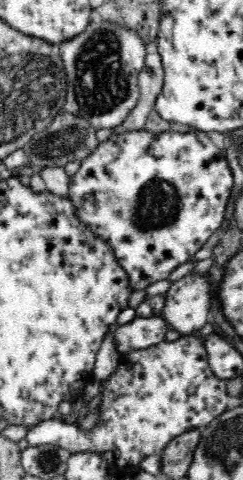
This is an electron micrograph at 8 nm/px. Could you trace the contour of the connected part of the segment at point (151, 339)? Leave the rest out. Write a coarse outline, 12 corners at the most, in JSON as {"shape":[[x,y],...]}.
{"shape":[[136,316],[111,333],[122,355],[159,344],[161,317]]}

